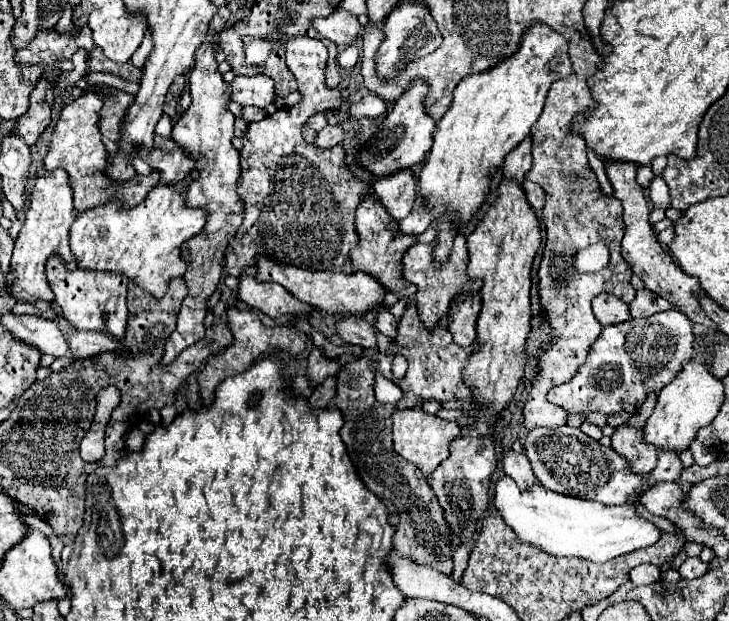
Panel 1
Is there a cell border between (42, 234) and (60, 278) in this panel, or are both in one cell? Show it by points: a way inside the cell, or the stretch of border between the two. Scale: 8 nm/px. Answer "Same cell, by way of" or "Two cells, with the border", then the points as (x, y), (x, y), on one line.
Two cells, with the border (54, 302), (54, 294), (49, 286), (47, 286), (45, 272), (45, 266), (49, 258), (60, 256), (67, 270), (77, 268)

